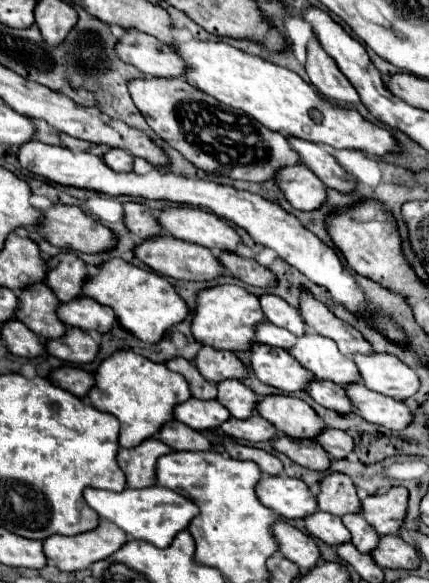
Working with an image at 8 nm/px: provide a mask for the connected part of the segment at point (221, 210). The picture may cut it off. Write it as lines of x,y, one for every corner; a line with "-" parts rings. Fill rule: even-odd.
38,140
28,142
26,146
20,146
18,160
20,160
22,168
30,170
32,174
44,176
46,180
62,184
62,186
94,190
94,192
108,194
108,196
134,196
134,198
148,198
148,200
168,200
168,202
182,204
182,206
206,208
206,210
214,212
216,216
244,228
254,238
254,242
276,250
276,254
282,260
286,260
296,270
300,270
314,284
324,286
332,294
334,302
342,304
356,318
368,322
384,338
388,338
396,346
408,346
410,344
406,332
392,320
390,314
384,314
382,310
376,310
370,302
366,302
364,290
356,284
354,276
346,272
336,250
326,246
314,232
306,230
294,214
288,214
276,202
264,200
258,194
242,192
242,190
236,190
232,186
224,186
224,184
218,184
218,182
212,182
212,180
184,178
184,176
176,176
172,172
158,172
156,168
150,170
144,176
134,174
134,172
118,174
110,166
106,166
106,162
102,158
98,158
90,152
74,154
72,150
68,150
64,146
50,146
50,144
38,142

